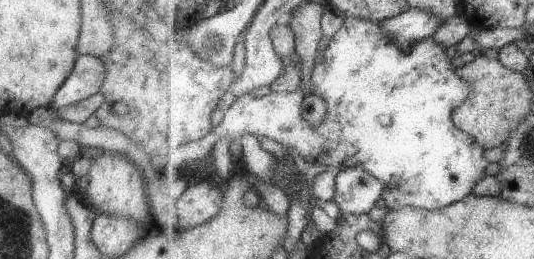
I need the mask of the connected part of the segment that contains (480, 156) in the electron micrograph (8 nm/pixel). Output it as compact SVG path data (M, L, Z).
M348 17L341 31L326 43L322 60L312 77L315 93L329 101L329 113L323 123L314 125L302 117L301 105L306 96L303 89L272 91L262 97L245 93L215 128L215 138L229 137L235 141L247 134L268 137L283 144L285 149L297 148L307 161L318 163L325 169L367 169L381 181L392 183L392 187L385 188L382 195L390 210L411 206L437 211L473 194L492 163L485 155L487 148L476 137L463 131L454 120L455 110L474 92L473 84L457 73L458 69L447 55L447 48L433 36L415 40L411 47L403 48L384 30L382 23Z

